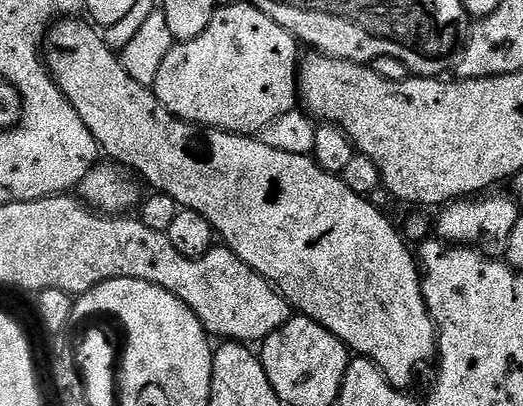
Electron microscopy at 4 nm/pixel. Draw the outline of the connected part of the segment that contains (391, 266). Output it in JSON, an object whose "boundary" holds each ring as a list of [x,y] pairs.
{"boundary":[[[67,17],[55,22],[50,28],[46,42],[44,44],[44,58],[46,68],[50,70],[50,75],[56,81],[58,88],[64,93],[64,97],[80,113],[80,121],[88,125],[92,137],[98,143],[103,156],[111,155],[118,163],[123,163],[126,167],[131,167],[138,175],[143,175],[151,183],[155,192],[172,197],[178,203],[179,208],[195,211],[203,215],[215,232],[220,236],[221,242],[229,250],[240,257],[240,261],[248,264],[252,270],[264,276],[275,289],[281,291],[286,302],[299,315],[307,315],[309,319],[314,319],[317,323],[322,323],[328,328],[342,344],[350,348],[355,356],[367,355],[374,359],[374,363],[379,367],[381,374],[387,383],[395,389],[410,389],[414,383],[414,378],[418,375],[422,363],[426,363],[435,358],[438,350],[438,336],[434,329],[434,323],[430,320],[430,310],[426,307],[426,302],[422,296],[422,277],[419,264],[416,262],[416,255],[409,251],[407,240],[373,207],[371,200],[364,195],[358,195],[350,191],[345,181],[337,176],[320,169],[310,155],[297,155],[296,153],[284,153],[280,149],[272,149],[264,145],[257,138],[249,135],[232,135],[229,131],[215,131],[213,129],[195,129],[191,124],[176,118],[154,95],[153,90],[128,77],[124,69],[121,58],[109,48],[103,36],[89,22],[81,23],[81,18]]]}

